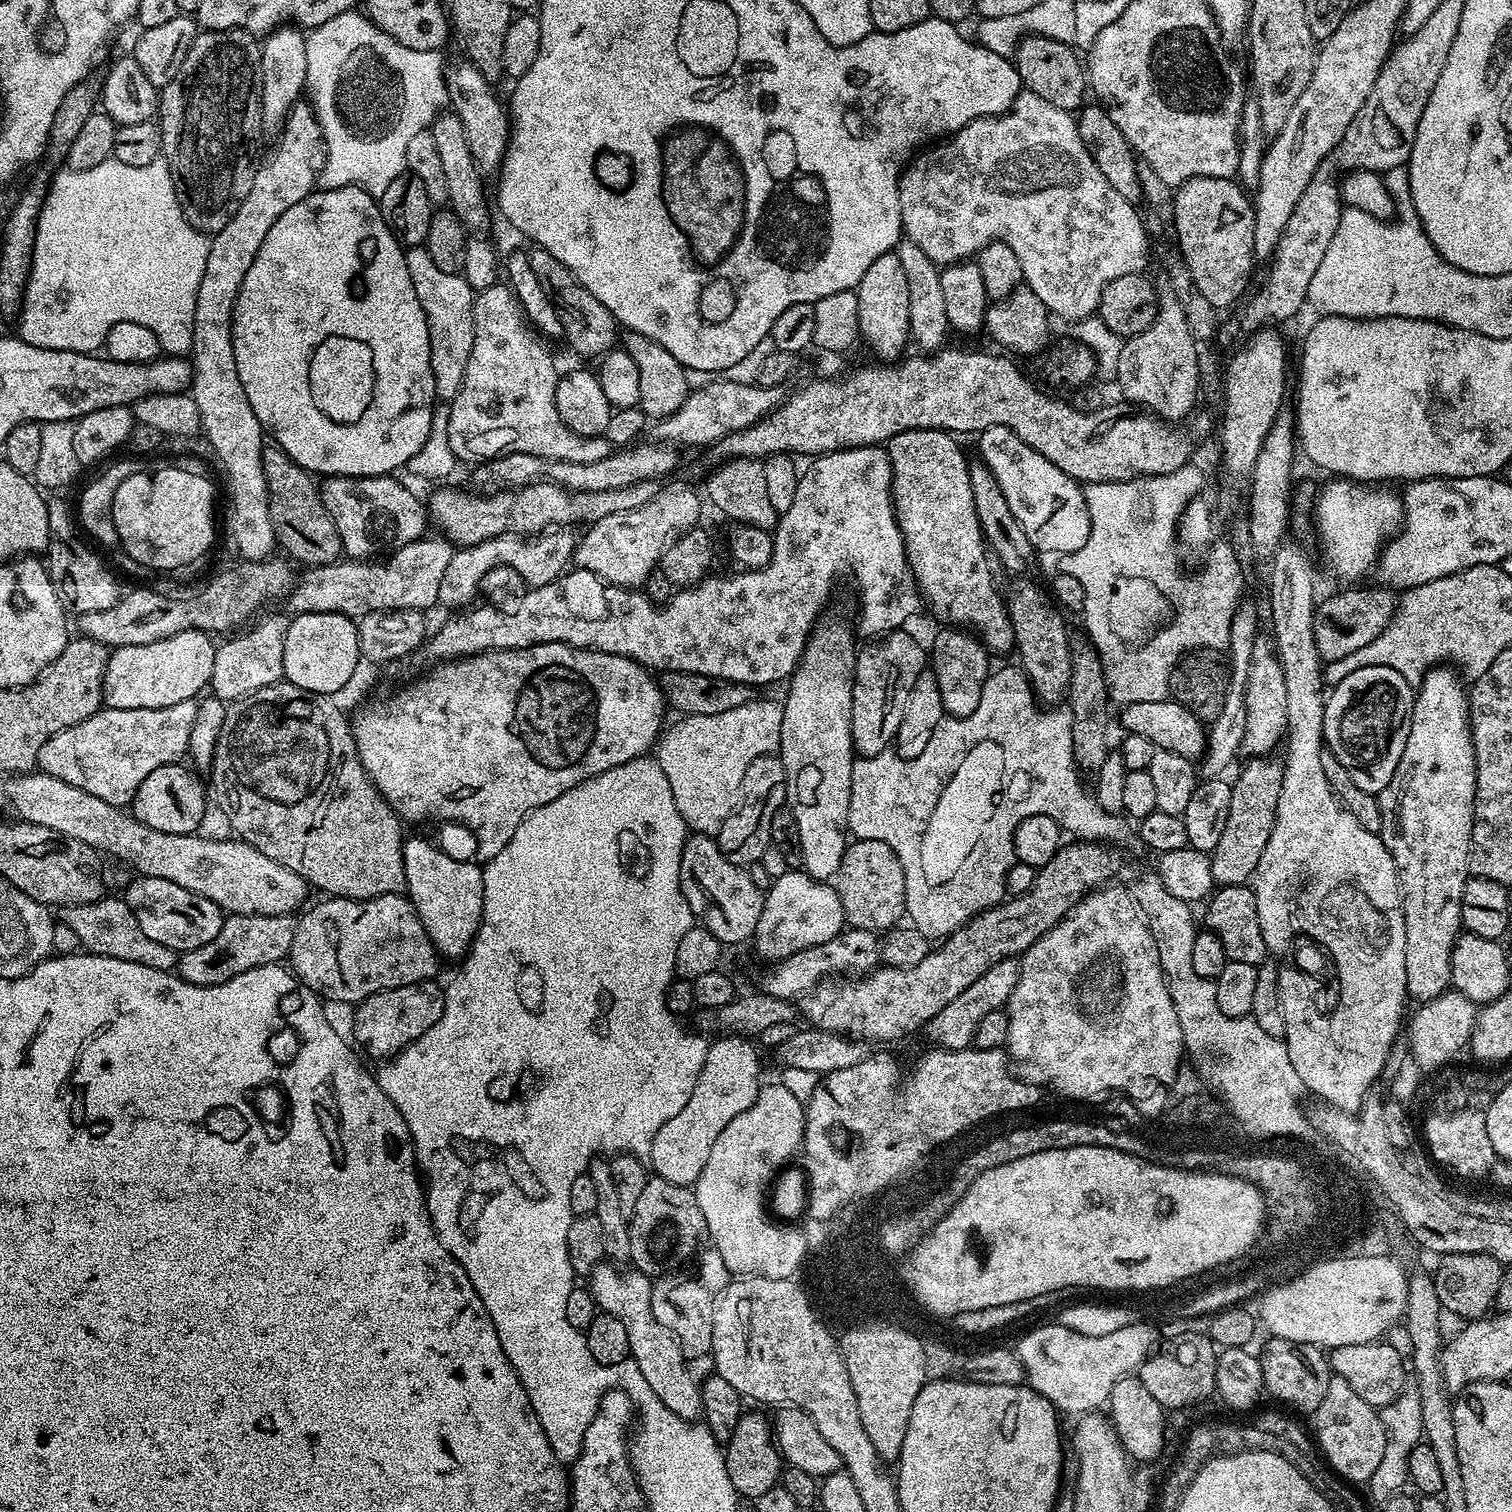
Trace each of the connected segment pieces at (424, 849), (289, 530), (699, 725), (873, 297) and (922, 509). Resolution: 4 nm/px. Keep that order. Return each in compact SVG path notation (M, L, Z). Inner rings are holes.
M420 836L404 841L408 883L406 895L416 908L422 926L426 926L426 934L430 934L441 957L463 957L471 949L472 940L480 929L484 909L484 874L481 865L476 864L468 860L455 860L450 853L435 848L430 841Z
M279 446L265 447L262 464L268 486L270 522L276 531L277 545L281 549L285 548L298 563L306 564L304 566L335 564L341 559L344 547L338 526L334 526L334 518L330 518L322 502L313 473L298 466L298 462L290 459Z
M753 698L746 706L738 706L720 714L684 716L669 732L667 729L661 735L658 741L658 759L662 774L666 774L666 779L670 781L670 790L674 790L674 806L678 806L678 814L682 814L693 833L715 834L720 831L722 822L730 818L740 802L744 787L742 778L746 775L750 762L754 762L754 758L773 755L779 749L783 713L784 706L779 699Z
M890 251L874 258L874 262L870 262L870 270L862 274L854 291L858 298L860 335L863 343L866 342L872 347L873 354L880 359L877 361L899 361L905 355L904 347L910 344L911 326L909 284L897 253Z
M915 428L906 430L889 440L886 445L892 459L894 473L894 511L896 523L904 536L908 549L908 564L916 575L923 599L938 615L952 626L971 630L984 641L989 653L1012 652L1016 647L1016 635L1012 629L1009 605L1000 597L992 568L988 565L984 532L980 528L978 510L974 504L974 490L970 484L970 456L960 449L955 435L942 428Z

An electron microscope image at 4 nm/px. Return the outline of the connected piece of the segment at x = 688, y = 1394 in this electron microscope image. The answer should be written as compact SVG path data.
M602 1262L590 1273L590 1291L596 1299L597 1309L622 1322L622 1327L630 1337L630 1358L638 1366L638 1370L642 1370L642 1378L650 1382L650 1390L654 1390L654 1394L658 1394L662 1403L670 1410L674 1410L678 1418L699 1421L702 1416L700 1384L692 1377L692 1372L688 1369L689 1361L674 1334L670 1334L670 1330L666 1330L666 1326L662 1326L658 1318L654 1318L653 1281L635 1270L628 1270L623 1276L616 1268L619 1267Z

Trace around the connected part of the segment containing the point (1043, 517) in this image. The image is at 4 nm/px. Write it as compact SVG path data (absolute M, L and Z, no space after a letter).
M990 426L990 430L979 433L978 440L979 455L994 478L998 478L998 486L1002 486L1014 518L1024 525L1037 553L1067 554L1086 546L1090 513L1085 489L1077 481L1058 470L1054 462L1042 458L1038 450L1028 446L1011 428Z

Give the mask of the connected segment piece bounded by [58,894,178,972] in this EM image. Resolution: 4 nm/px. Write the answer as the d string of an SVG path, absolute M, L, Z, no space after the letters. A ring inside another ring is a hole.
M104 894L98 901L61 907L58 920L74 930L74 935L78 937L80 947L85 953L122 958L126 962L138 962L142 966L150 966L163 972L172 972L177 967L178 954L174 949L162 946L162 942L154 942L154 938L146 938L142 926L138 926L138 918L134 918L130 906L119 895Z

